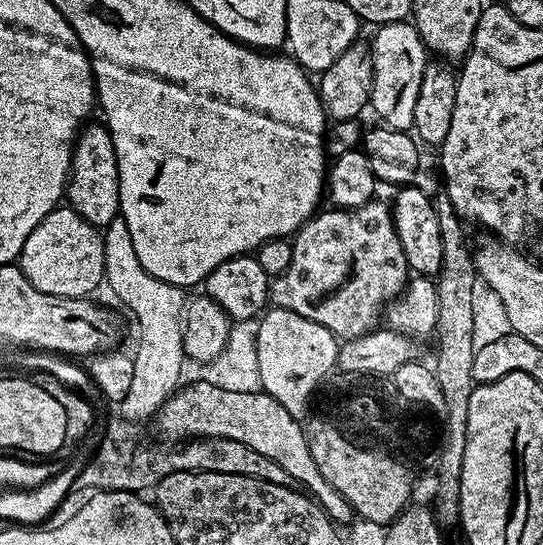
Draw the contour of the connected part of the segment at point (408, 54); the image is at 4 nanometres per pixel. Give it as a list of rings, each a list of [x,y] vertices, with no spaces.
[[[409,21],[379,25],[375,32],[377,34],[370,42],[374,70],[369,100],[371,111],[376,112],[383,125],[400,131],[411,131],[414,107],[418,102],[422,75],[430,59],[429,53],[420,32]]]

